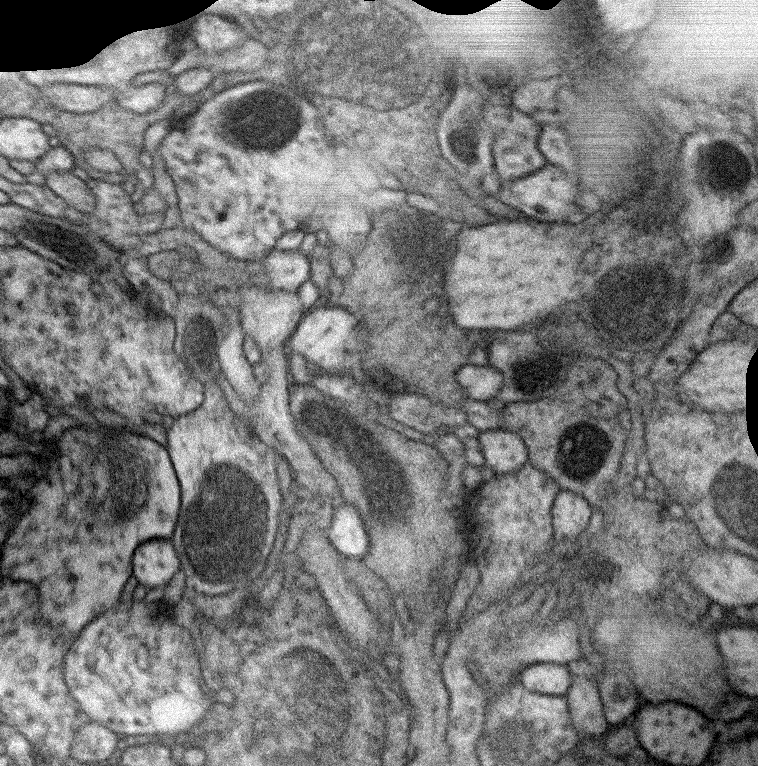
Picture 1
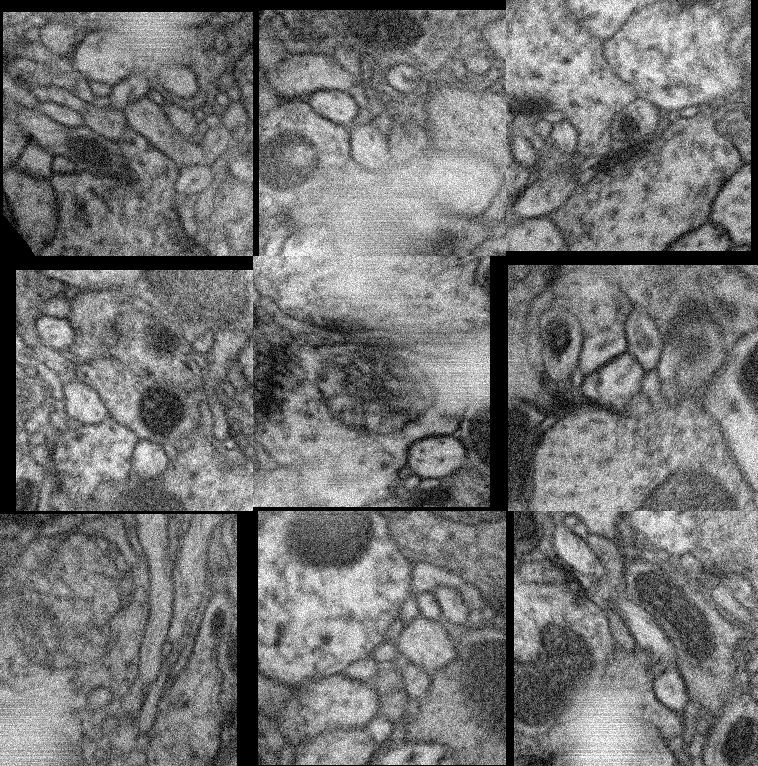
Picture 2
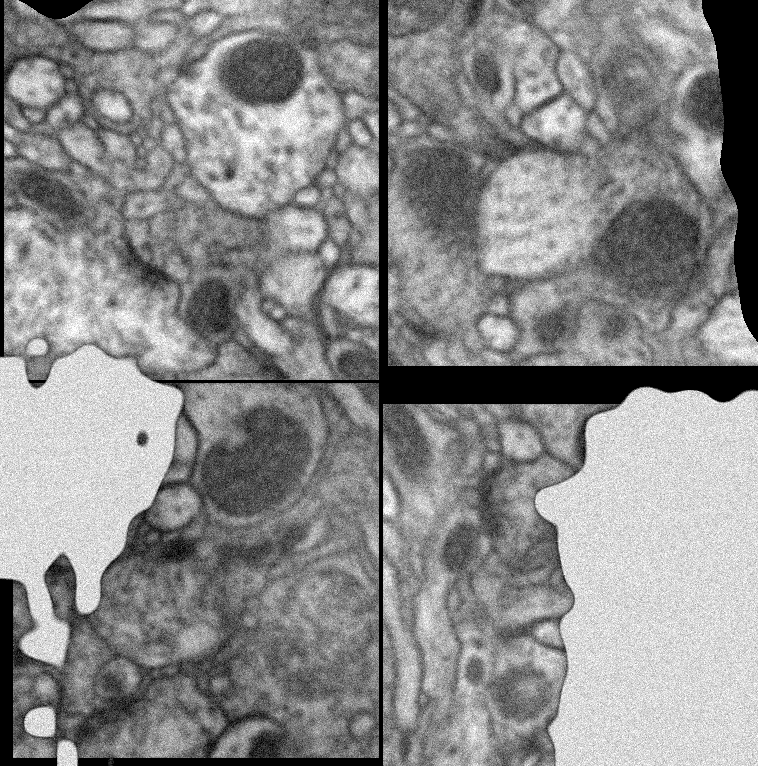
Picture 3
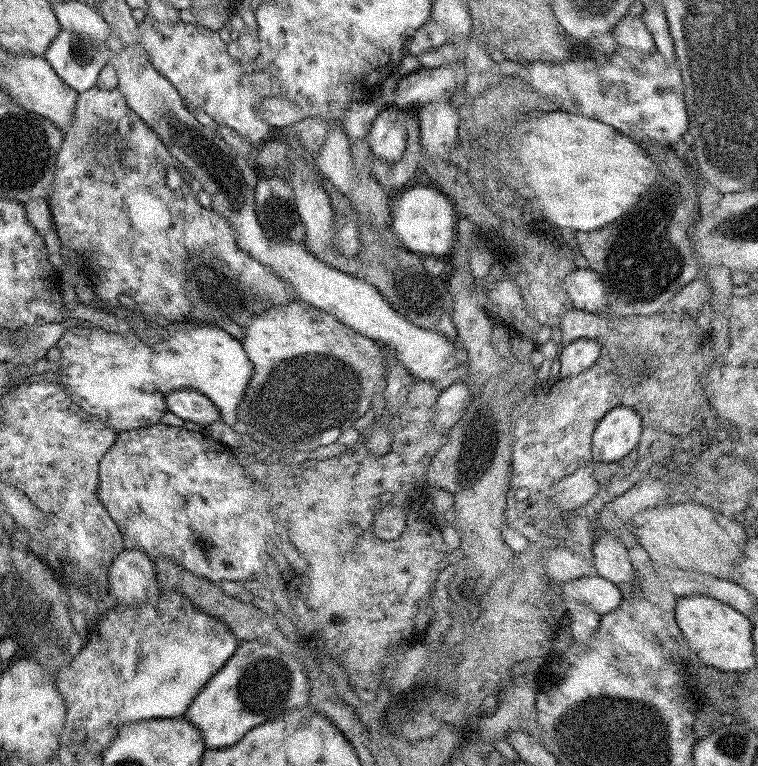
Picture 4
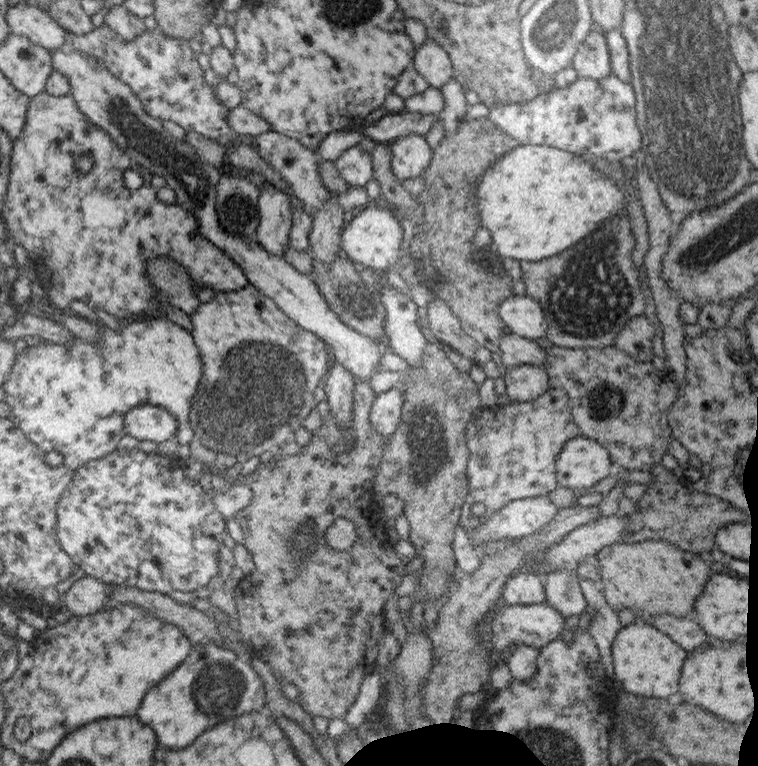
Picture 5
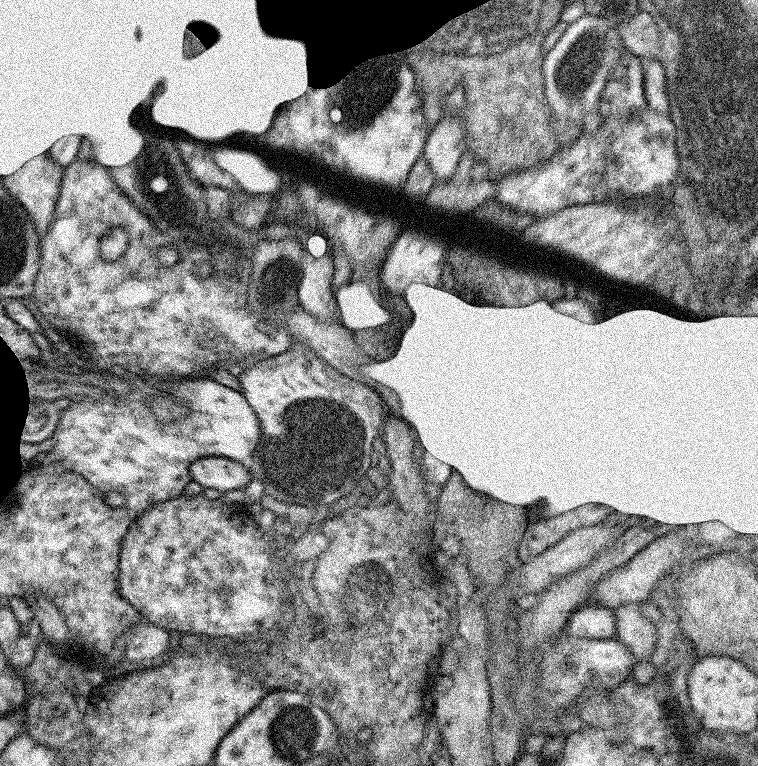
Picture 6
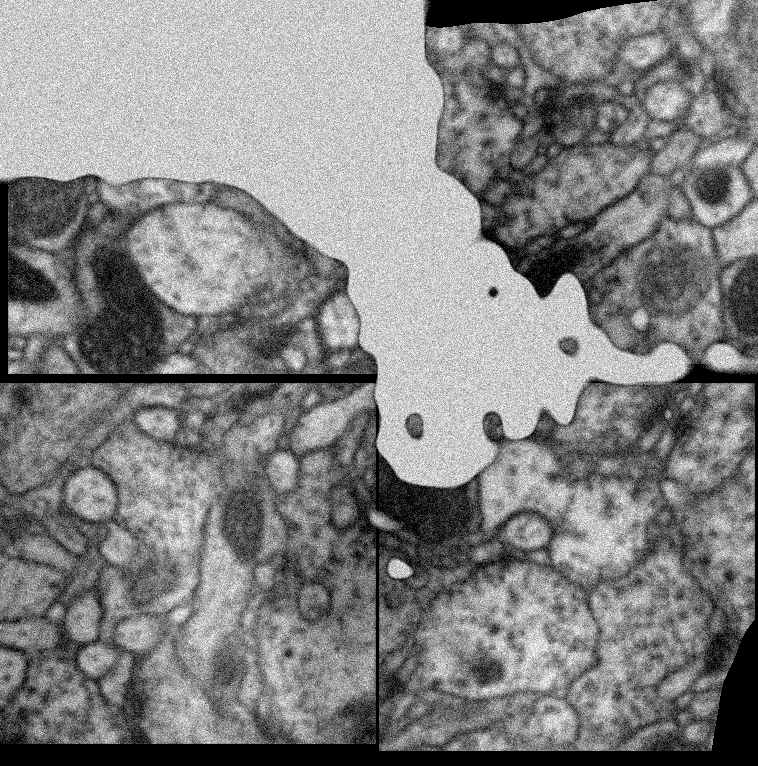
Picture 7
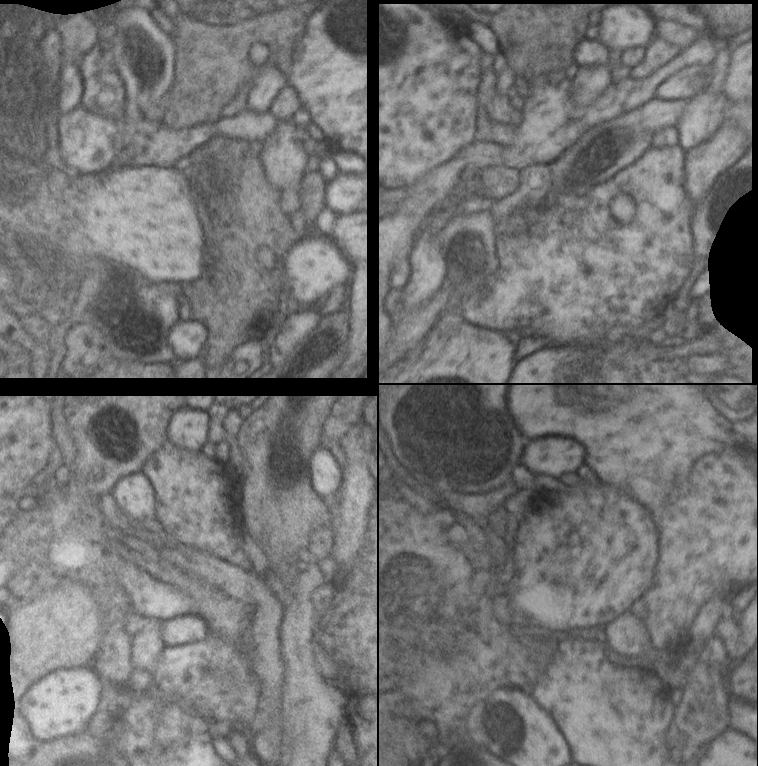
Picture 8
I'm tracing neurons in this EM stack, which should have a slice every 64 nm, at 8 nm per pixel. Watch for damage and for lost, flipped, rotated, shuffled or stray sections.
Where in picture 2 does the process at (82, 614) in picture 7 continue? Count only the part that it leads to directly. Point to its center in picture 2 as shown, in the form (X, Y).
(368, 147)

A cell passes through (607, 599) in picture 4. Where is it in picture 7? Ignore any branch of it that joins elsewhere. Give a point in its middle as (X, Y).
(94, 660)

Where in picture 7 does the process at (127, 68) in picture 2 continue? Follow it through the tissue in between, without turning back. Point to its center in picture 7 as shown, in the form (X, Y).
(667, 100)

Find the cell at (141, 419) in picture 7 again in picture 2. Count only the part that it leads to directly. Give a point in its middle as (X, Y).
(80, 403)

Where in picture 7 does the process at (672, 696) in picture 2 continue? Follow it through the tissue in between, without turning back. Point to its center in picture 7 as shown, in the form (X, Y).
(282, 468)

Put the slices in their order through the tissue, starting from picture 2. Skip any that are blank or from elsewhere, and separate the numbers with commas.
2, 3, 1, 8, 6, 5, 4, 7

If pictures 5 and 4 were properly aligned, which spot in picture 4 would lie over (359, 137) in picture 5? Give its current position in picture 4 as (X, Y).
(381, 106)

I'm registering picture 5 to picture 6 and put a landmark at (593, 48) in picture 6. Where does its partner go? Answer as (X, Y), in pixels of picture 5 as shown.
(565, 17)

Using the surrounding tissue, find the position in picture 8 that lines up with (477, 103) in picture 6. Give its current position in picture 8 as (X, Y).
(236, 61)

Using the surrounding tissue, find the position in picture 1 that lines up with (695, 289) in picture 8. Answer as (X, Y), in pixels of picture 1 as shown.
(4, 380)

